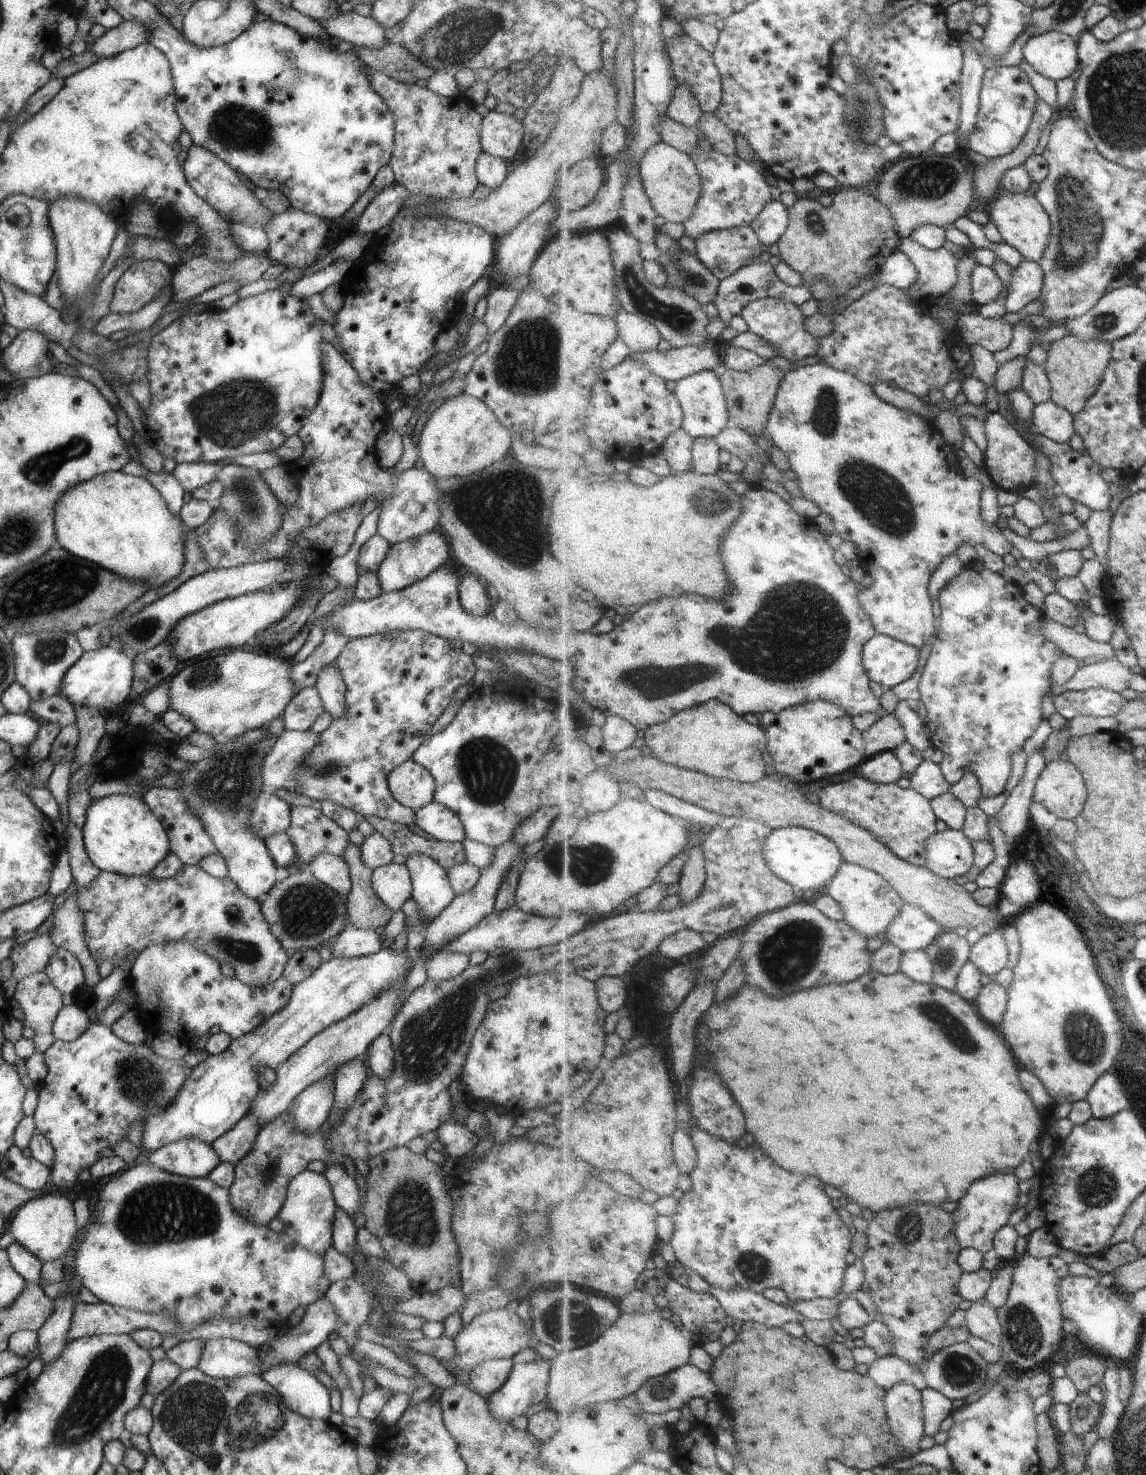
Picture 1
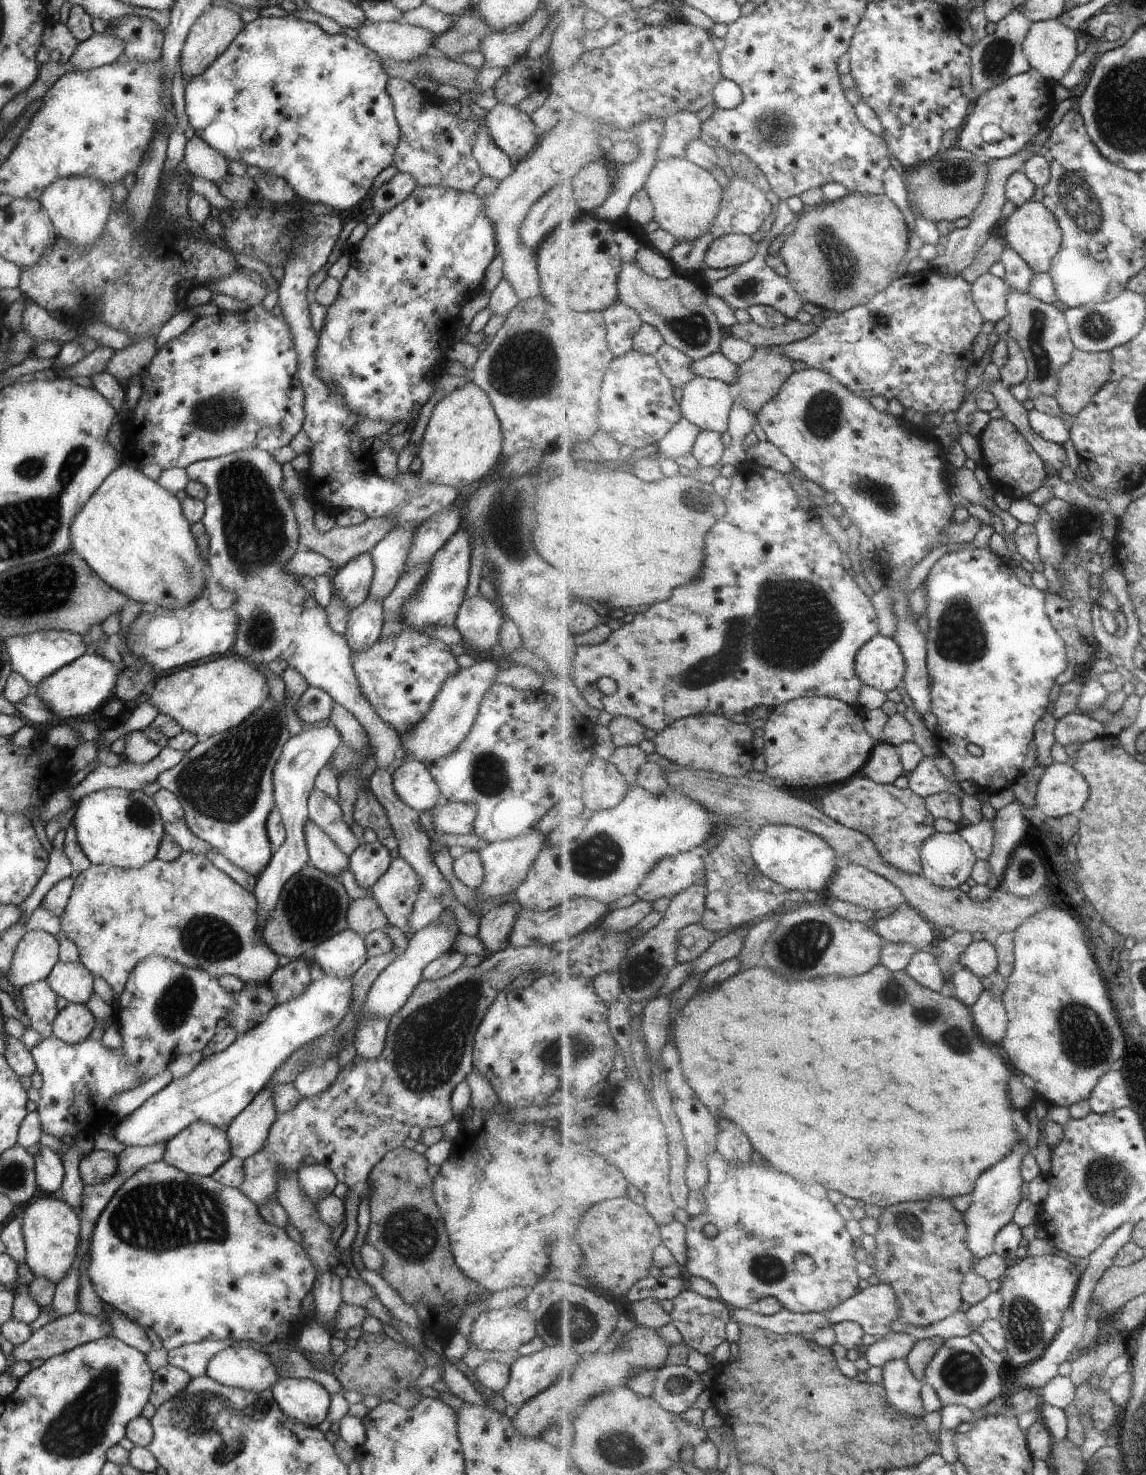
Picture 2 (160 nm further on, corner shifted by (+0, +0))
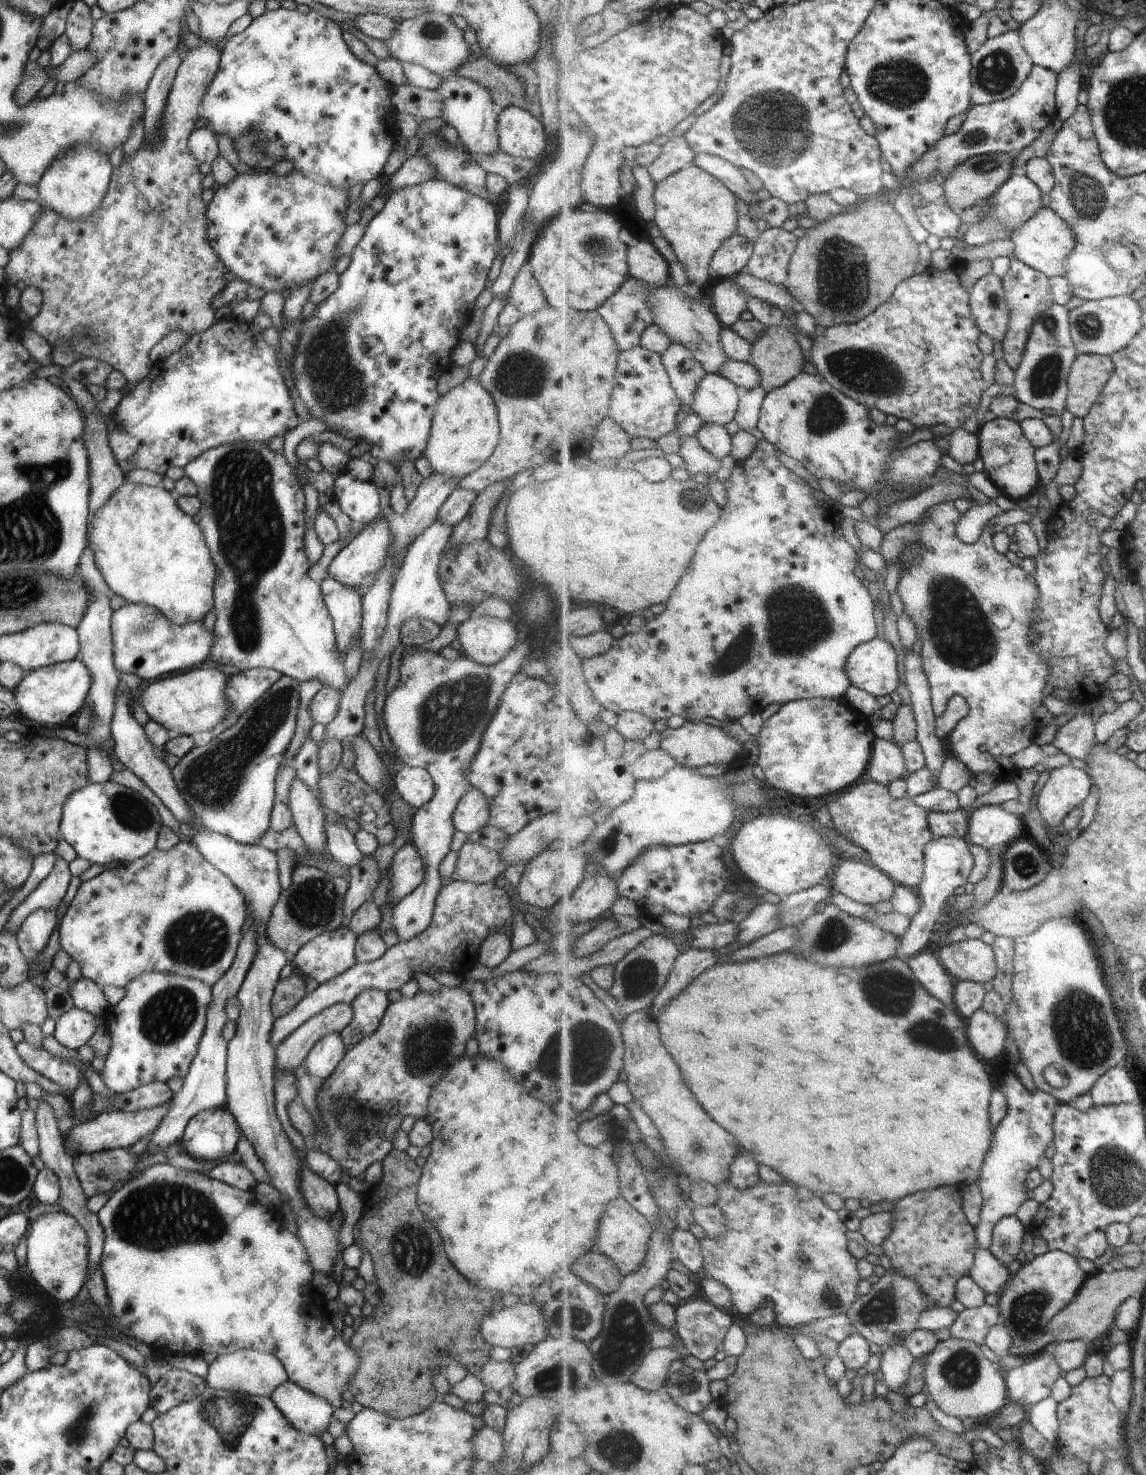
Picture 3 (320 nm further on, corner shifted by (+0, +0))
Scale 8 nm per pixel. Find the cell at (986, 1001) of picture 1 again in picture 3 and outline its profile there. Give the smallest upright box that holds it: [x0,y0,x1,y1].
[967,1009,1009,1060]

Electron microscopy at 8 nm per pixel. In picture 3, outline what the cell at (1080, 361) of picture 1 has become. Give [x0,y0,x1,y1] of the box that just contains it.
[1066,353,1114,419]

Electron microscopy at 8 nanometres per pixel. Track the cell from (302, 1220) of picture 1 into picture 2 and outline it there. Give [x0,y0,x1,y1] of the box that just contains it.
[296,1162,338,1206]

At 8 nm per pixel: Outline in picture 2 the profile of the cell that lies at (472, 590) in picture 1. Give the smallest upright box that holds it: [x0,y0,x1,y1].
[454,594,503,656]

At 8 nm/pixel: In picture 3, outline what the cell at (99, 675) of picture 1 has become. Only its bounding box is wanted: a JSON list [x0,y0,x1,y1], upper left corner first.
[12,659,90,728]

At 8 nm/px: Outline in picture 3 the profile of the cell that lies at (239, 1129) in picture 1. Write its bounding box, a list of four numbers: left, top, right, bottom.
[274,1003,351,1072]

